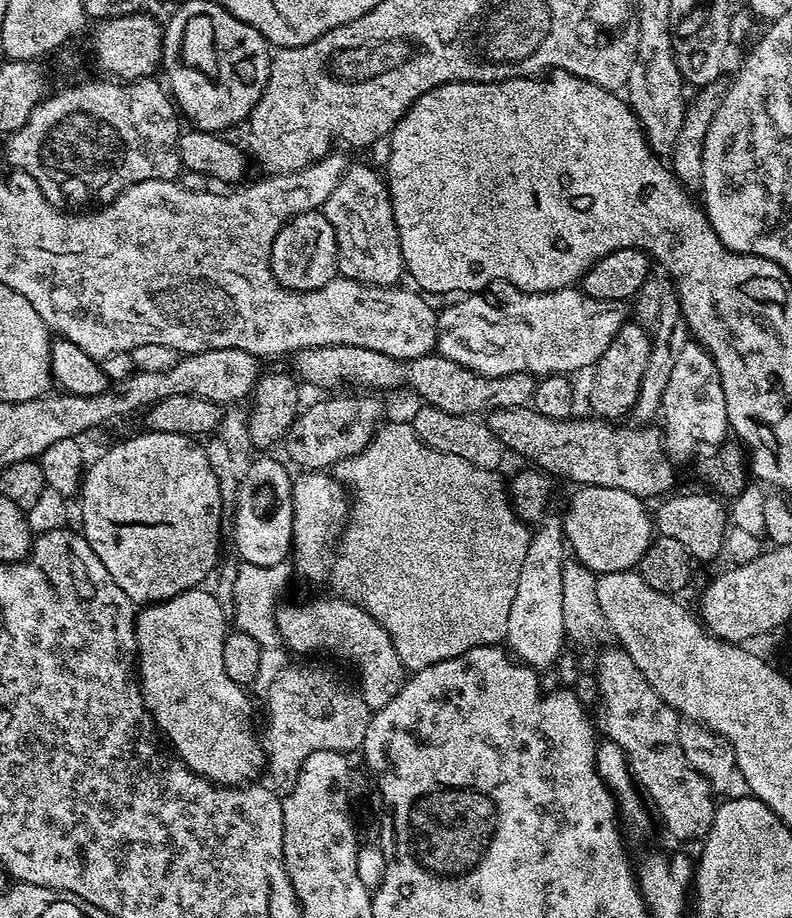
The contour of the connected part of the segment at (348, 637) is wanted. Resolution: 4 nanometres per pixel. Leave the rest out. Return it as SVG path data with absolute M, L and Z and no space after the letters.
M308 600L305 604L292 604L278 616L280 640L288 643L296 652L329 652L341 656L356 667L360 675L358 691L366 706L375 710L386 706L398 690L402 690L406 679L406 669L390 634L368 611L350 600Z

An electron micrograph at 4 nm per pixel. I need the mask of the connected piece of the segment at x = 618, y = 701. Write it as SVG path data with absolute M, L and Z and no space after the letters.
M619 646L610 647L605 647L600 652L594 673L596 688L600 691L600 717L598 715L595 717L595 727L601 737L613 740L628 757L630 771L637 785L647 795L648 792L652 795L653 805L651 804L651 807L654 812L654 807L656 807L656 812L660 815L665 830L676 840L703 841L714 822L718 800L712 791L710 782L706 782L706 778L702 778L702 774L698 774L698 770L694 770L690 762L686 762L686 754L682 754L682 746L678 742L681 717L652 689L650 682L646 682L642 670L634 666L630 654L626 654Z

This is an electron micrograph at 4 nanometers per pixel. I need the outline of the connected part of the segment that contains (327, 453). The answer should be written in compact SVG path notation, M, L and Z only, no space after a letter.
M348 394L348 397L346 398L328 398L326 400L320 400L316 403L314 403L312 406L308 407L308 405L297 415L296 420L292 424L290 430L287 431L286 436L284 437L282 441L282 448L285 448L286 454L285 457L295 466L298 465L299 469L305 470L305 471L323 471L331 469L332 467L335 467L337 464L340 463L341 460L348 460L352 456L356 456L358 453L361 452L362 449L364 449L369 442L373 438L373 434L376 432L376 429L379 428L381 422L383 421L383 414L384 410L382 408L381 402L378 400L379 397L373 396L374 398L370 397L373 395L370 394Z

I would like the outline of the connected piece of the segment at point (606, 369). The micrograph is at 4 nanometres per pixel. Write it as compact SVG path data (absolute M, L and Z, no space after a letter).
M629 322L606 346L602 358L596 361L591 373L592 385L588 388L588 404L595 415L609 422L619 421L619 416L627 417L632 411L634 402L638 402L638 394L642 386L642 374L646 374L646 362L650 362L652 339L649 329L641 324Z

